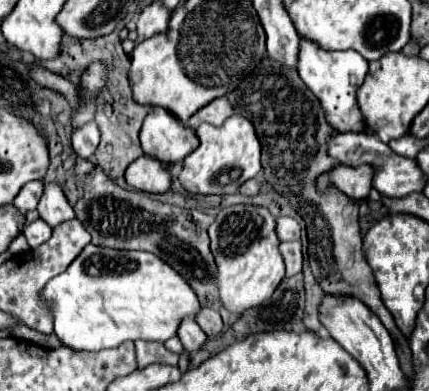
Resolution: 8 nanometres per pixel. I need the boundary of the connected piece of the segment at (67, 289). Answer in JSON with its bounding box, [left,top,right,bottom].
[44,244,200,352]

